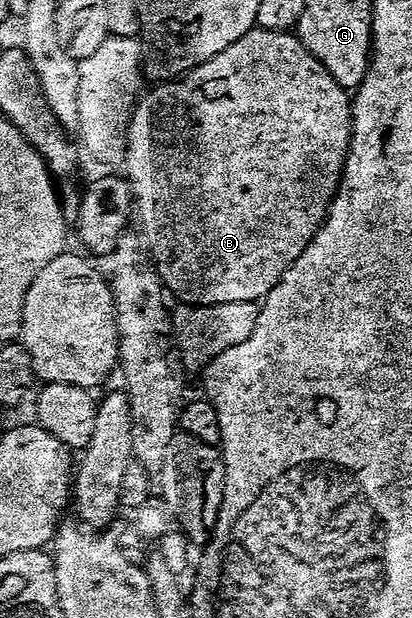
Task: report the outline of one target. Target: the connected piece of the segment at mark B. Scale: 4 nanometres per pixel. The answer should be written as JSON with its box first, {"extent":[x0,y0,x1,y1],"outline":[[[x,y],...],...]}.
{"extent":[123,30,353,306],"outline":[[[248,30],[239,36],[239,40],[223,48],[223,52],[211,56],[206,62],[197,62],[182,78],[174,82],[161,82],[154,90],[145,90],[133,108],[128,130],[125,131],[123,170],[135,199],[136,217],[141,217],[141,226],[145,229],[144,241],[166,291],[190,306],[227,304],[235,300],[257,302],[264,299],[265,294],[271,292],[271,288],[281,279],[285,269],[297,259],[299,252],[307,248],[320,228],[329,205],[338,197],[341,171],[345,168],[349,137],[352,134],[353,112],[346,87],[338,84],[296,33],[289,30]]]}

